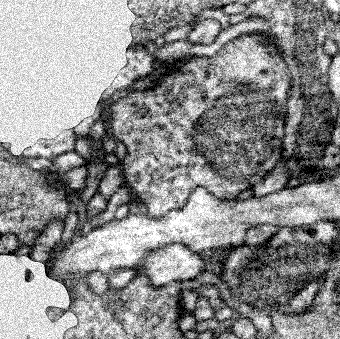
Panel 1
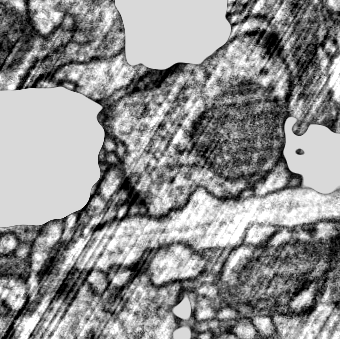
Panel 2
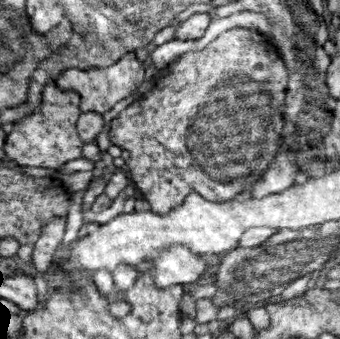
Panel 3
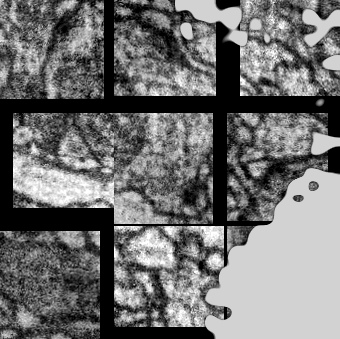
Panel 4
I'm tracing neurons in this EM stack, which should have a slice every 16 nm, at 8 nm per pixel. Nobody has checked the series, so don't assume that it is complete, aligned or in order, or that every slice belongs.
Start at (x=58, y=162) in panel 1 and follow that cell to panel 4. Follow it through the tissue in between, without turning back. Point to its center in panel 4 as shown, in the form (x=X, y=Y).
(x=247, y=154)

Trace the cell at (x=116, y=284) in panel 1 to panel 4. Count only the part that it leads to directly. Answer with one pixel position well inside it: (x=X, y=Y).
(x=215, y=262)

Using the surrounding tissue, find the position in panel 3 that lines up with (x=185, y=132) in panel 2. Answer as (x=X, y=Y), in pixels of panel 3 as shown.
(x=180, y=136)

